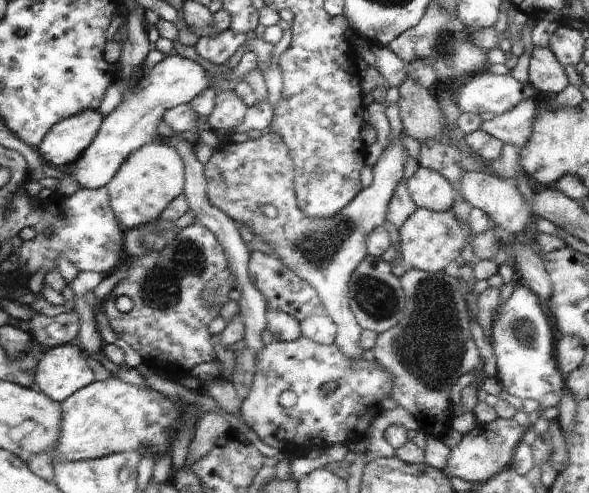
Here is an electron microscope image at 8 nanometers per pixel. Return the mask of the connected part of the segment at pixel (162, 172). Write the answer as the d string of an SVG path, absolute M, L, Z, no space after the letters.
M153 141L134 151L114 178L105 186L109 192L112 212L125 230L138 228L152 221L158 221L162 211L176 197L183 194L185 185L184 165L174 147Z

